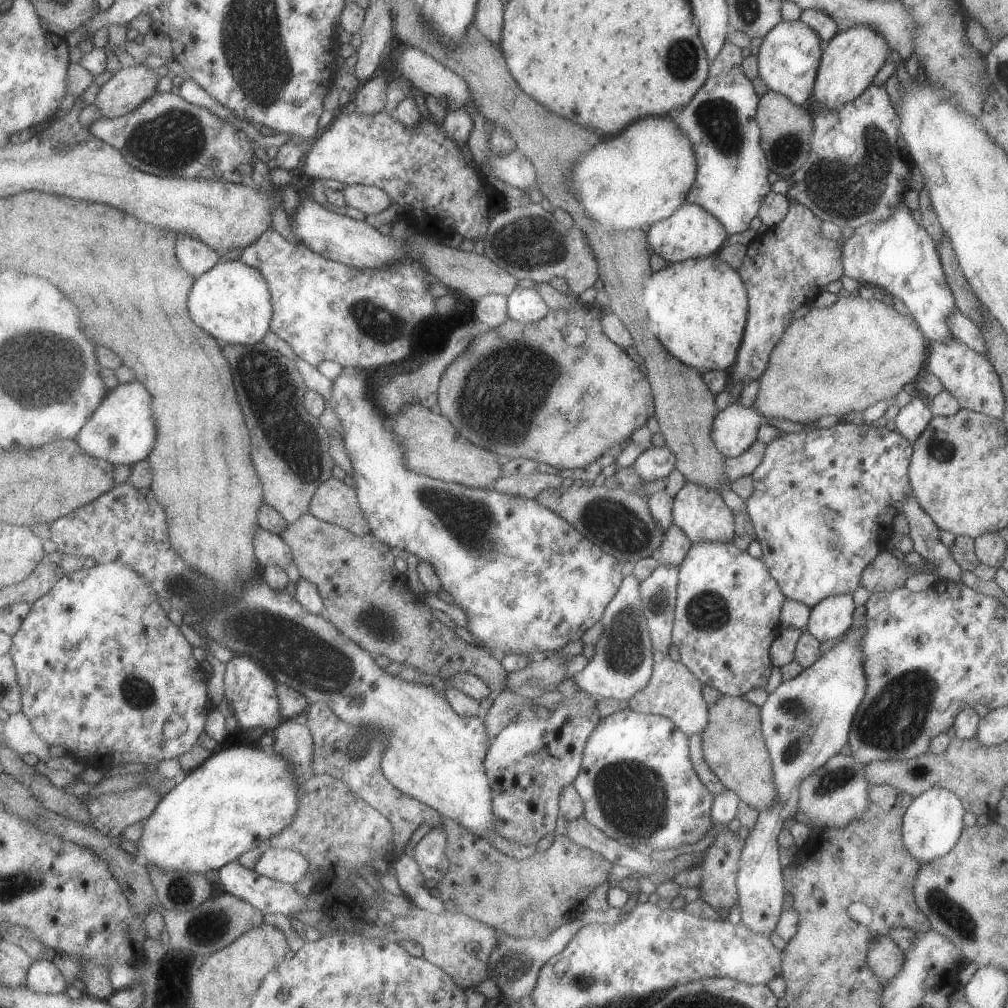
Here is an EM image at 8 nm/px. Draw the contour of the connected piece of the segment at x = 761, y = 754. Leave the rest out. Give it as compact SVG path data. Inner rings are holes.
M721 695L708 707L708 721L700 732L702 755L709 770L725 789L732 790L739 797L742 804L757 811L770 807L775 800L772 764L760 724L759 707L742 696Z

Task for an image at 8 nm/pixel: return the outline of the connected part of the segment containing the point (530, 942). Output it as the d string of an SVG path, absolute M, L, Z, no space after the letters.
M577 917L558 928L548 939L539 937L522 939L513 935L503 937L497 943L496 949L490 958L490 966L494 969L494 975L498 980L503 996L517 1001L520 998L525 998L525 996L532 998L543 966L556 954L563 952L585 925L584 920Z

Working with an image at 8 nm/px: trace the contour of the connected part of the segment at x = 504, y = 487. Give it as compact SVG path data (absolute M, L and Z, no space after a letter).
M518 474L507 475L500 478L494 485L493 490L507 493L511 496L527 497L535 499L541 491L555 490L563 484L563 477L554 474Z

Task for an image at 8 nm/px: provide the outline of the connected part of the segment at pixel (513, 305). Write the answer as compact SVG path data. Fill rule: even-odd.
M517 287L508 294L508 311L511 319L520 323L536 323L547 316L550 306L535 288Z

